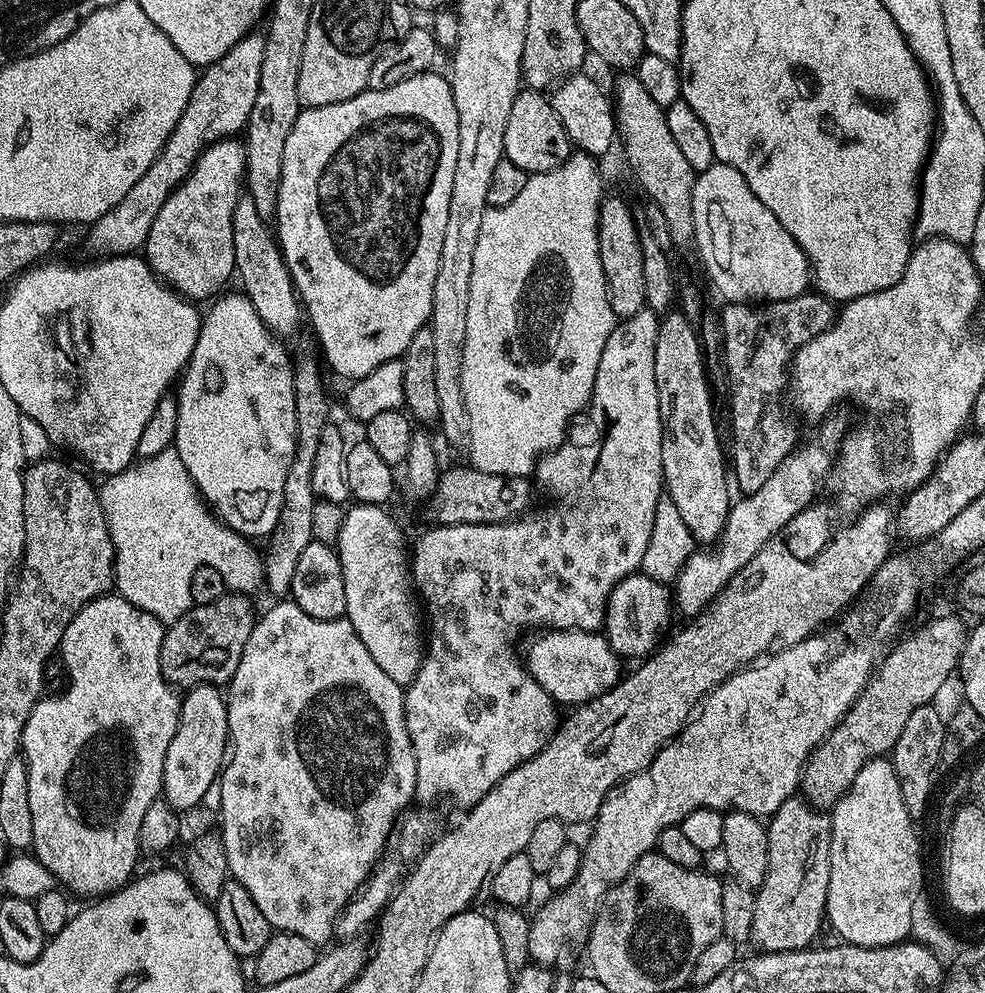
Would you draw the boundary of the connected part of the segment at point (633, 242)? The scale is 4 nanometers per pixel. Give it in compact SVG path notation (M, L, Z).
M609 195L600 202L598 218L598 254L608 283L610 306L617 318L627 318L645 308L646 278L642 278L642 246L638 220L632 217L632 208L620 196Z

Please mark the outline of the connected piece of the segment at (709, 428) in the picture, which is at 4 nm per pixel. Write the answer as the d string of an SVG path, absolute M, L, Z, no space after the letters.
M672 310L659 317L658 343L654 346L654 382L658 386L658 406L660 407L660 417L662 418L662 470L664 471L664 488L666 496L672 500L674 506L678 508L678 513L682 516L682 521L688 530L692 532L695 543L700 546L711 546L720 539L722 530L726 526L728 511L732 509L733 497L728 497L728 484L730 488L730 472L726 467L726 450L720 446L720 432L716 429L716 408L712 405L712 388L708 385L708 372L704 369L704 352L700 349L700 336L696 333L696 328L691 319L685 316L683 311Z

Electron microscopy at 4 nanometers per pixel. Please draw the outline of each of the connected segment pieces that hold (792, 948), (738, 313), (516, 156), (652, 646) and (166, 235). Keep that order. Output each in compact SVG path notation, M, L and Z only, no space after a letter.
M790 798L782 802L782 806L772 815L766 824L768 830L768 869L766 878L762 881L756 892L756 909L754 910L754 924L752 926L751 943L757 944L760 952L798 952L813 943L812 940L820 932L820 927L826 924L826 909L828 906L828 887L830 886L830 842L832 841L832 821L821 809L800 798Z
M815 290L804 292L800 296L794 298L786 298L785 300L770 300L767 302L749 302L747 304L734 304L731 302L723 305L725 308L720 312L720 328L724 331L724 368L728 371L728 408L732 411L732 450L730 446L730 472L734 477L734 484L741 489L741 493L747 494L754 490L759 490L766 483L766 478L770 478L770 474L774 474L774 470L778 470L778 466L792 453L793 448L797 447L796 428L792 425L790 417L784 413L784 404L780 399L785 399L786 389L790 384L790 365L792 357L802 346L806 346L806 342L810 342L810 338L814 338L818 334L822 334L822 330L826 330L832 325L832 321L836 318L838 311L837 305L829 300L827 296L821 296Z
M521 90L514 98L514 107L510 109L510 118L506 121L506 159L514 162L514 166L522 166L522 170L529 174L549 172L562 166L573 151L574 145L568 139L551 99L540 90Z
M633 574L622 578L608 595L608 604L604 607L602 635L619 657L647 658L661 643L660 635L671 622L672 616L674 617L674 596L669 585L643 574Z
M239 139L220 140L217 144L209 144L196 159L192 173L173 190L170 198L166 198L166 206L158 210L158 218L154 218L154 226L150 226L148 240L142 252L153 272L160 277L169 288L176 289L181 296L201 302L207 296L215 297L225 291L224 283L233 279L236 263L234 262L234 206L242 195L242 181L246 173L244 163L246 154L243 143Z

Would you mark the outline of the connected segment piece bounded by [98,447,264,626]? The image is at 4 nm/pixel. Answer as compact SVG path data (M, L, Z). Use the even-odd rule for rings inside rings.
M175 447L133 463L124 472L111 473L105 480L98 495L116 555L114 588L126 602L154 614L165 626L173 624L193 607L191 579L202 566L216 568L229 593L261 591L261 553L252 549L249 537L239 536L208 507Z

